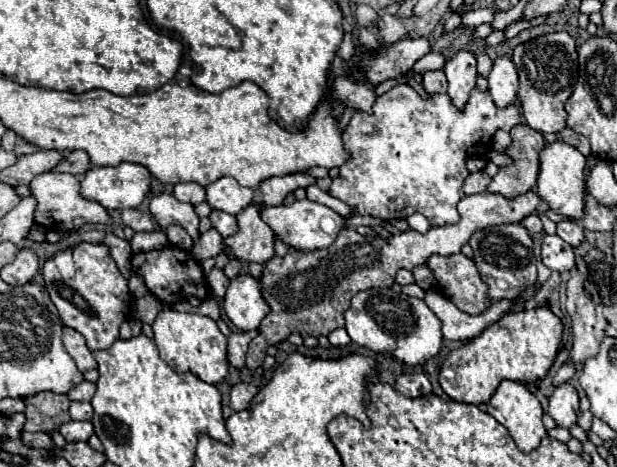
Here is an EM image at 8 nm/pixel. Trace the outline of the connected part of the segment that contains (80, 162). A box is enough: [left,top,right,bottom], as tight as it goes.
[53,151,91,177]

